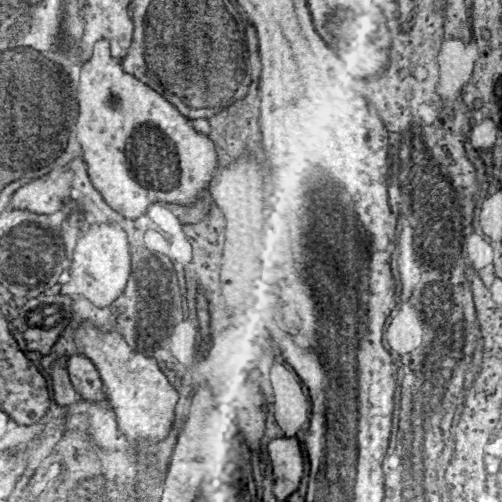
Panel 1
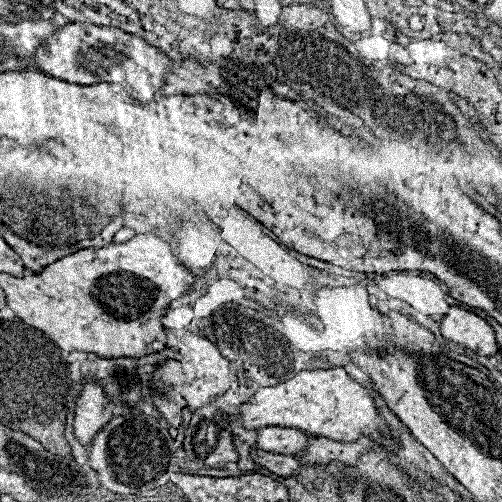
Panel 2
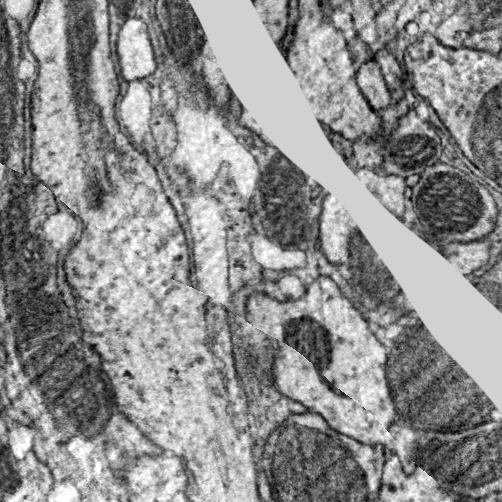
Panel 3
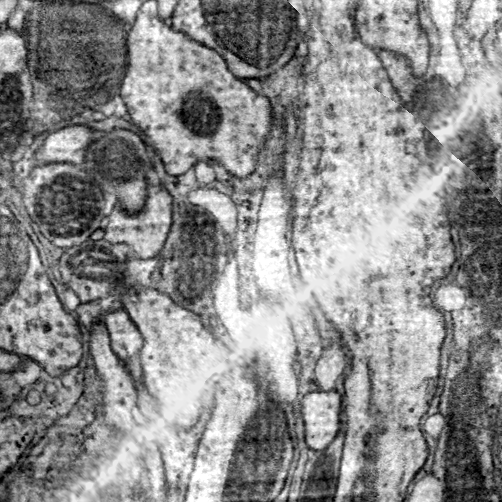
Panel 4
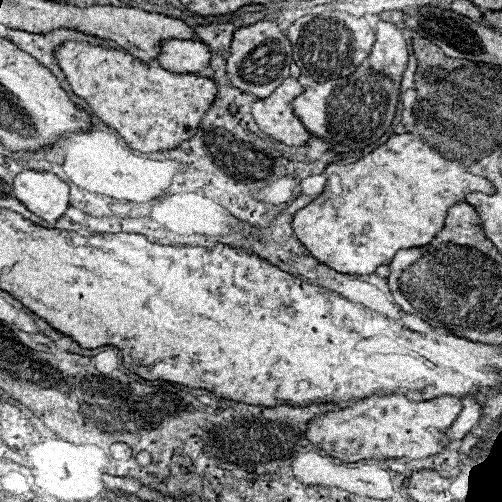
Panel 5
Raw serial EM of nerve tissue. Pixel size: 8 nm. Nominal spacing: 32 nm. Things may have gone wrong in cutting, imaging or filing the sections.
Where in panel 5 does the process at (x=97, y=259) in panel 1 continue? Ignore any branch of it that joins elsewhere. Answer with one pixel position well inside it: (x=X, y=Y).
(x=273, y=116)

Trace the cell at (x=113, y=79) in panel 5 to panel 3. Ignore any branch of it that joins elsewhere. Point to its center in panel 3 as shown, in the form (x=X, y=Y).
(x=322, y=74)

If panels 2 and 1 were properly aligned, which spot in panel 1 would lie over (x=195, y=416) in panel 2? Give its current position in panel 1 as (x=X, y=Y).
(x=61, y=296)

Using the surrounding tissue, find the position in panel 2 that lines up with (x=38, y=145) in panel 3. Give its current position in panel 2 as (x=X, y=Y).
(x=462, y=197)

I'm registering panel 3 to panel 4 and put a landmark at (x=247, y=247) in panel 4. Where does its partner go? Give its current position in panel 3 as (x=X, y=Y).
(x=231, y=222)

